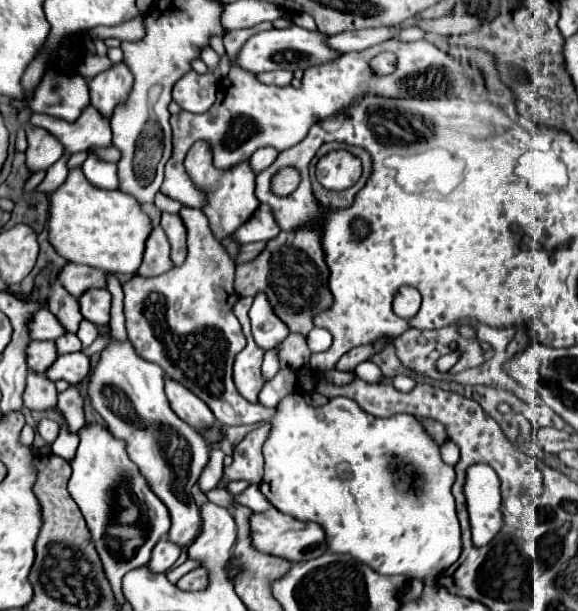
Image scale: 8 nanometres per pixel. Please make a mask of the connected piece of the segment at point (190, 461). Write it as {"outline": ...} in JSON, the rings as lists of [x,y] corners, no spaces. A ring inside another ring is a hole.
{"outline":[[[96,325],[98,335],[106,337],[108,345],[104,347],[96,367],[90,373],[88,381],[88,399],[90,405],[104,419],[108,431],[126,441],[126,453],[130,461],[142,471],[148,487],[158,495],[158,499],[168,507],[172,527],[168,539],[178,547],[194,543],[198,531],[202,531],[202,519],[198,505],[194,503],[190,489],[198,481],[202,469],[210,459],[210,447],[206,439],[186,425],[172,409],[164,393],[164,371],[146,359],[142,359],[130,341],[116,341],[110,325]],[[112,403],[126,403],[126,411],[112,411]]]}

